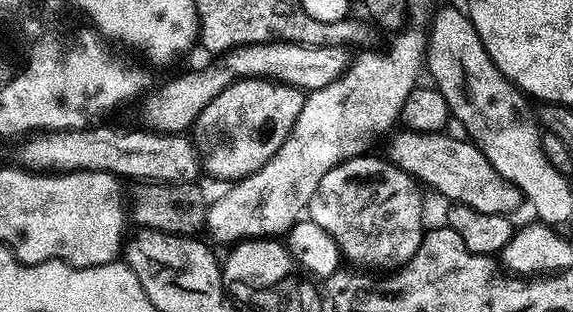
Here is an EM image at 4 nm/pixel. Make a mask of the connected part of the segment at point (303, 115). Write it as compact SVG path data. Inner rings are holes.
M408 24L403 25L391 38L390 46L384 50L366 50L359 57L358 55L351 61L345 73L337 78L336 81L318 89L309 91L305 100L304 108L301 109L300 116L297 117L296 124L293 125L292 132L289 133L284 144L276 151L276 153L263 165L257 172L250 174L248 177L239 179L222 198L214 201L207 207L207 229L210 230L213 238L224 243L224 246L233 244L237 241L243 241L248 238L258 237L277 237L285 235L297 223L301 216L307 211L309 202L312 196L315 195L316 188L319 187L320 180L329 172L334 166L348 159L361 157L367 150L368 142L374 134L378 134L384 130L389 131L390 127L396 120L399 121L401 112L409 94L417 87L419 83L418 76L422 73L425 59L426 59L426 39L428 34L420 34L416 30L411 30Z

